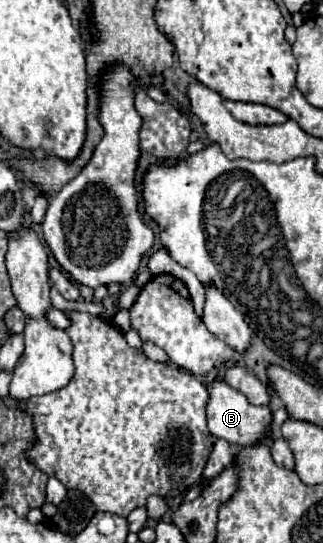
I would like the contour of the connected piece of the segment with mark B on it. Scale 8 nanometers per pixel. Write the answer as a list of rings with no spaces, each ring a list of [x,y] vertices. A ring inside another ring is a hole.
[[[212,381],[208,393],[210,393],[210,401],[206,407],[208,429],[216,439],[226,439],[230,445],[238,445],[238,447],[272,441],[272,437],[266,433],[272,423],[272,411],[268,405],[258,407],[258,405],[248,403],[248,399],[242,393],[234,391],[224,381]]]

